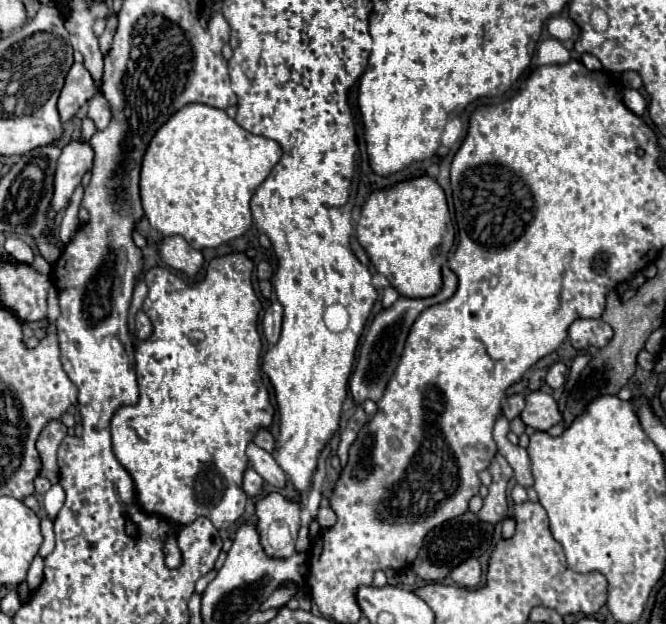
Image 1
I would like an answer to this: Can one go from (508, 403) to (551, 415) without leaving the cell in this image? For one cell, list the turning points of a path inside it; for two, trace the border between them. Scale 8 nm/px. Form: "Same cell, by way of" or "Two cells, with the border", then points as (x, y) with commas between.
Two cells, with the border (520, 417), (521, 412), (525, 409), (526, 406), (526, 400), (524, 399), (525, 394)

